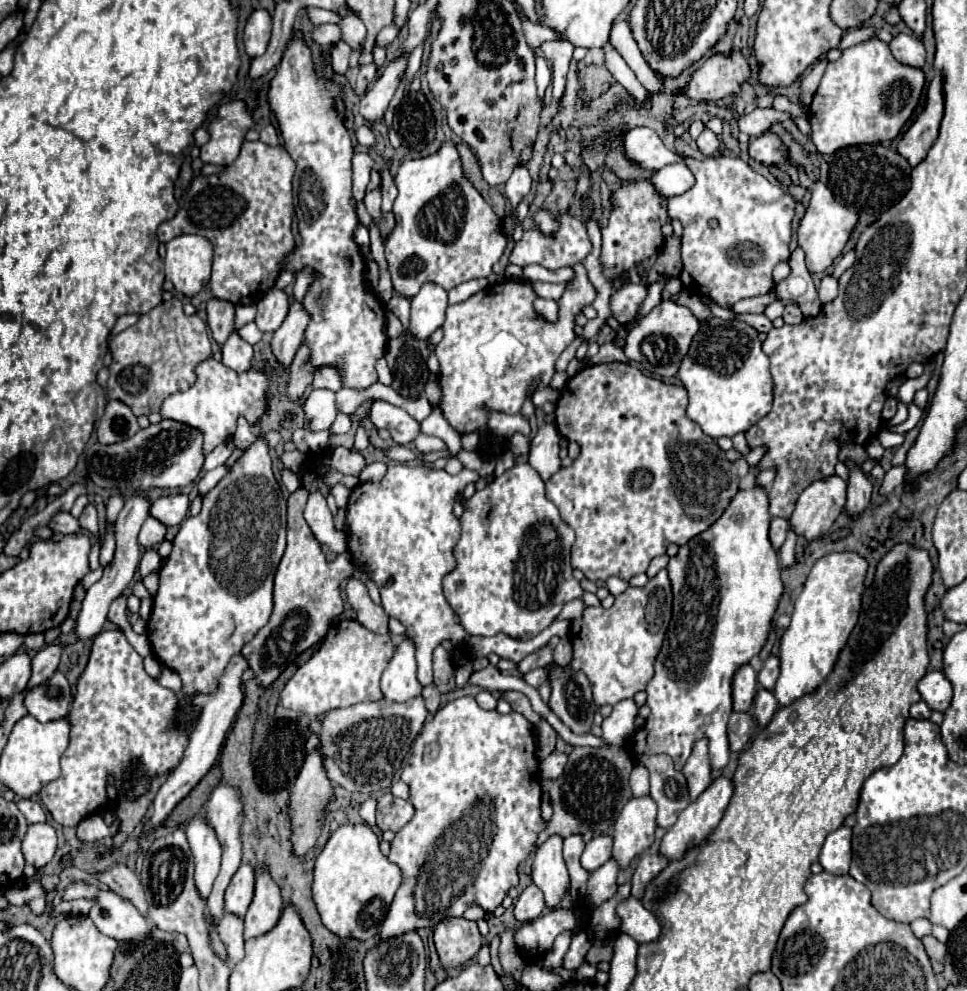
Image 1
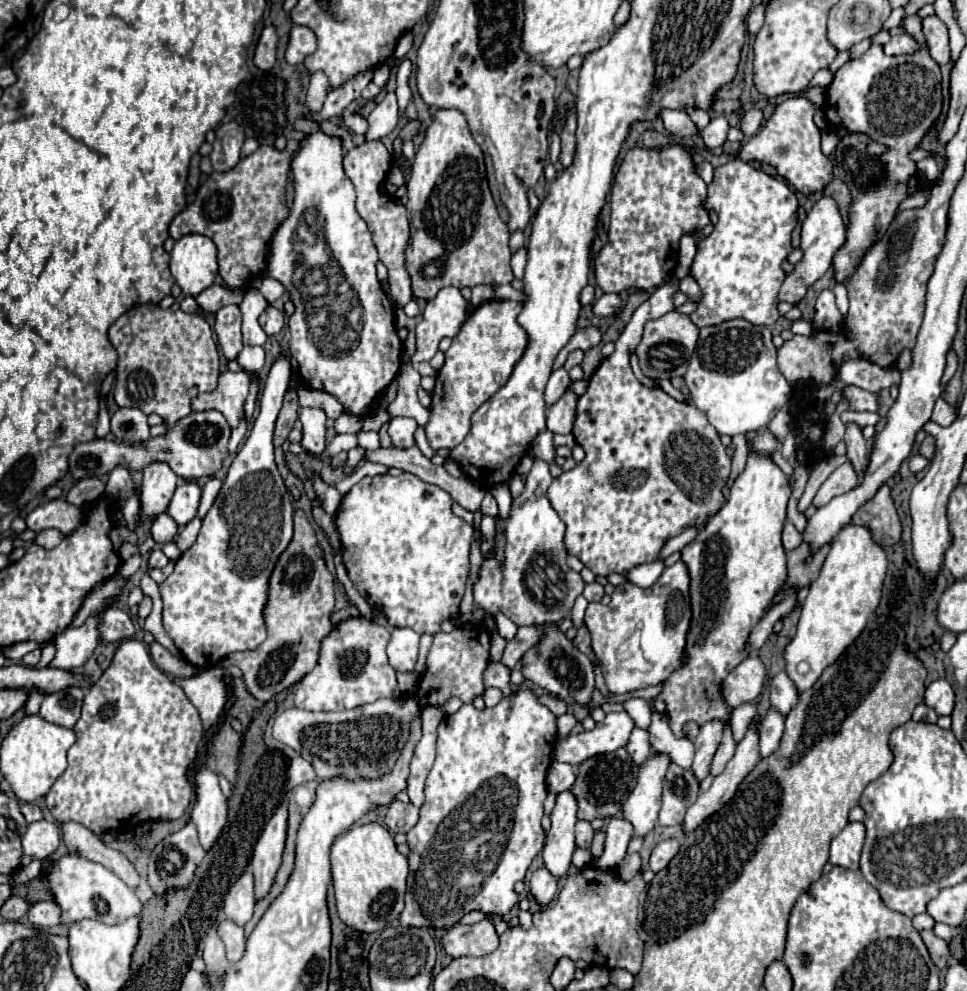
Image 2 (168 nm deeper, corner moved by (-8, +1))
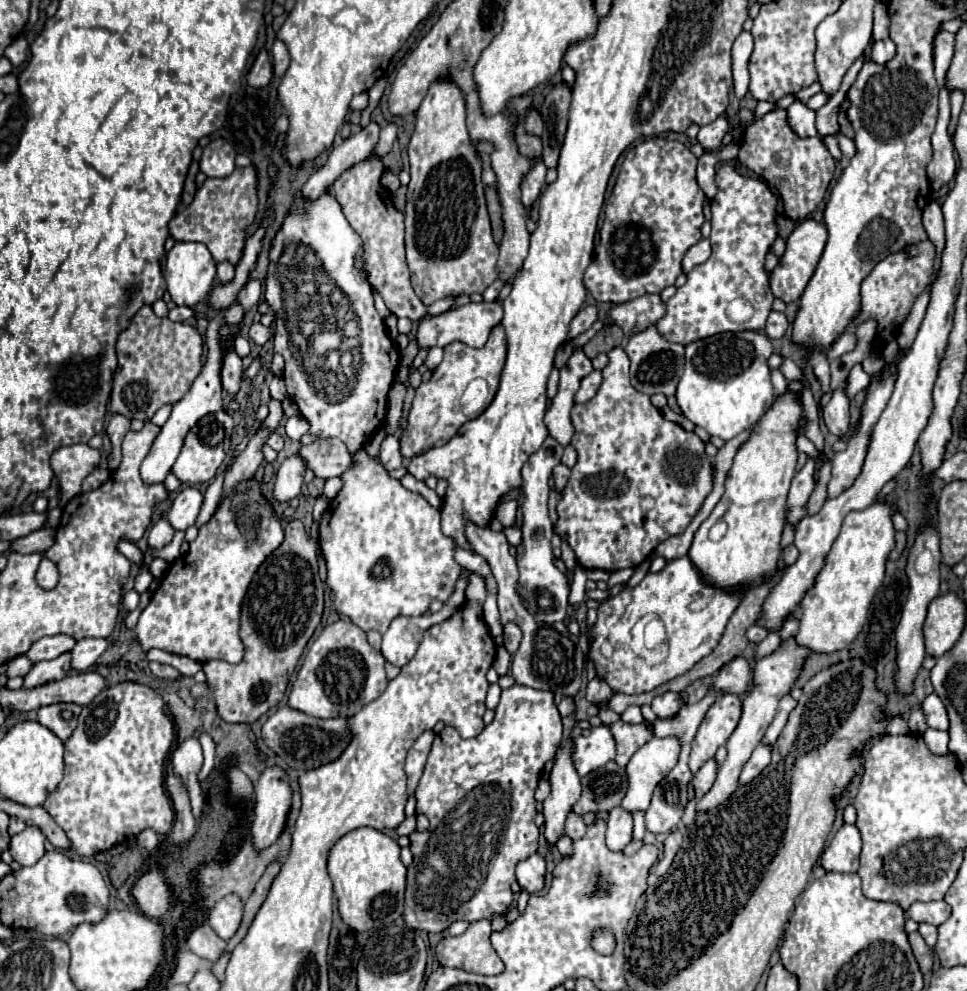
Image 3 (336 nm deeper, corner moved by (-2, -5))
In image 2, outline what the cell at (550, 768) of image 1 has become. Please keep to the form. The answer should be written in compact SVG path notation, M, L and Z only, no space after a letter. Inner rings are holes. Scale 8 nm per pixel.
M553 762L547 772L547 790L553 794L559 794L563 790L569 790L575 782L575 772L571 764Z

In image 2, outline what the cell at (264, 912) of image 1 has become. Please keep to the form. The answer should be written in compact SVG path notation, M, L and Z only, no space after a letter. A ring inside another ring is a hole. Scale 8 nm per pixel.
M283 802L267 820L261 838L253 848L251 870L255 876L255 896L263 898L273 886L275 874L281 866L281 856L287 836L287 804Z

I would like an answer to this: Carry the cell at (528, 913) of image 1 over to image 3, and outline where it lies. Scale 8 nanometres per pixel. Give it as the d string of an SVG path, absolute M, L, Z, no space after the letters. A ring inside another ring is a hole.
M537 854L529 856L521 864L517 864L517 882L529 894L543 890L545 886L545 860Z

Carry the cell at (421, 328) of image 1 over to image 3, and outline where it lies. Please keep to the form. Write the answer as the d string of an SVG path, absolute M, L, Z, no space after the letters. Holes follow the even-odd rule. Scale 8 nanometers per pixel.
M471 302L465 306L457 306L457 308L449 308L443 314L437 316L425 316L415 332L415 342L419 348L433 348L433 346L441 346L445 348L451 342L463 342L467 346L473 348L481 348L487 342L489 330L499 324L503 318L503 308L499 302Z

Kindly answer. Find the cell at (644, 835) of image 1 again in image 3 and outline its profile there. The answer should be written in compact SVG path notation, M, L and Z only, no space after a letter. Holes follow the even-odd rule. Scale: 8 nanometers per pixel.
M653 738L641 746L627 764L629 788L623 798L623 810L629 814L645 812L649 808L655 786L671 772L679 760L677 738Z

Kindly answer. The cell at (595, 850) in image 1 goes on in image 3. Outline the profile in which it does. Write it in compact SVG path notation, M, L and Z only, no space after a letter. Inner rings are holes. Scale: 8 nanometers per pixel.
M613 808L607 820L607 848L613 852L623 852L631 842L633 818L623 808Z

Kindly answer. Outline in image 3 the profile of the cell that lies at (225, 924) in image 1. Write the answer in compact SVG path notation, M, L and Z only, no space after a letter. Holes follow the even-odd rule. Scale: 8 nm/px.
M203 924L201 928L195 928L187 938L187 948L197 954L203 960L217 962L223 954L227 942L215 934L215 930L209 924Z

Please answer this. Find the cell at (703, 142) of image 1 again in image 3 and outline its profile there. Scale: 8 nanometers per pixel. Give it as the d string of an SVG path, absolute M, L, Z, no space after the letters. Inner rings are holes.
M719 116L715 122L701 126L701 130L697 134L697 142L703 146L705 152L713 152L721 146L721 140L727 130L729 130L729 122L723 116Z

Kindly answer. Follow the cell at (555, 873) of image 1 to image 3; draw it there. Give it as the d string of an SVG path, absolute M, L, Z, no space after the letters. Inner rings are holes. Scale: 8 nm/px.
M563 740L555 754L555 766L549 778L551 794L543 802L543 816L545 816L543 836L549 848L553 848L557 840L565 834L567 814L573 810L575 802L581 796L579 774L573 768L569 752L571 752L571 740Z

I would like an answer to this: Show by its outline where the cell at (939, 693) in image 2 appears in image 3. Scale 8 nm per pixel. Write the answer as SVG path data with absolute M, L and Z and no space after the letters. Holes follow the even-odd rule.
M933 692L923 700L923 712L927 716L927 724L937 730L947 730L949 720L947 720L947 710L943 706L943 700Z

